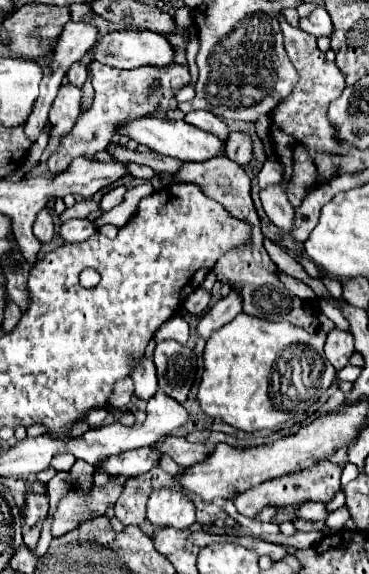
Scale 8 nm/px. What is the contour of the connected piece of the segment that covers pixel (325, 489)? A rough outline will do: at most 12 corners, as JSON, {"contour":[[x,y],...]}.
{"contour":[[321,460],[263,482],[235,498],[253,518],[267,504],[327,504],[339,492],[341,466]]}

